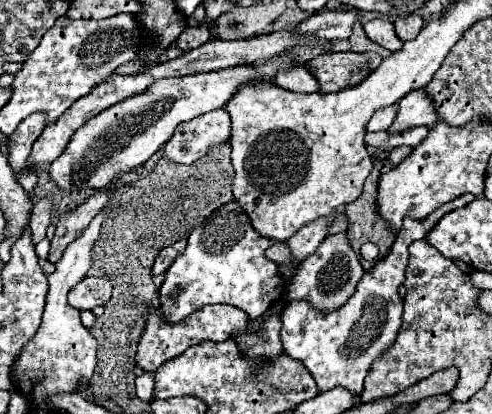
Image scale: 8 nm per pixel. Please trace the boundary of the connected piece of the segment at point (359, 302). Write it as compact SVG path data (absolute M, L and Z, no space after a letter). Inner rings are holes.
M470 193L460 195L450 203L444 203L442 207L432 211L430 219L424 219L422 223L414 223L414 219L406 219L406 223L402 225L402 231L396 235L396 243L390 249L390 255L382 259L382 263L378 263L374 271L364 273L364 277L356 287L356 293L338 311L320 315L320 311L314 311L314 307L310 307L310 303L302 303L302 301L292 301L282 311L280 337L282 337L284 353L306 365L320 391L330 391L332 387L342 385L352 395L362 393L362 383L372 363L378 357L382 357L386 349L392 347L396 333L400 329L402 299L398 295L398 287L404 281L404 271L408 265L408 245L416 239L424 239L434 229L438 219L442 219L446 213L458 207L468 205L472 199L474 197Z

